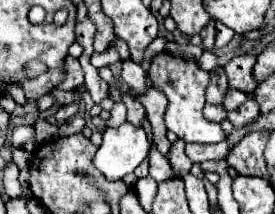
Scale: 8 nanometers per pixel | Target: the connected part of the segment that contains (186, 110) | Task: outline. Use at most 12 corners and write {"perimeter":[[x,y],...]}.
{"perimeter":[[170,52],[152,58],[152,86],[168,98],[168,130],[216,144],[202,116],[210,72]]}

